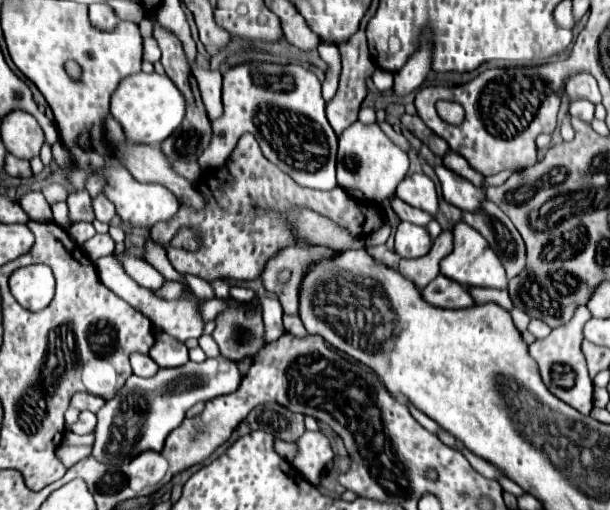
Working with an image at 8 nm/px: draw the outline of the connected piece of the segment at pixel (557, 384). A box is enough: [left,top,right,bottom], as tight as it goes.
[528,307,592,415]

